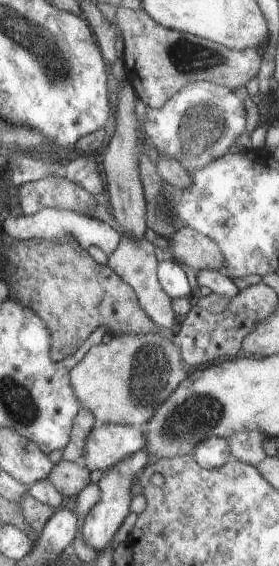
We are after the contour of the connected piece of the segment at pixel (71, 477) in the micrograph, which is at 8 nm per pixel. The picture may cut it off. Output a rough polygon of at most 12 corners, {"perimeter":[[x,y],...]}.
{"perimeter":[[61,460],[47,479],[69,503],[91,483],[90,471]]}

